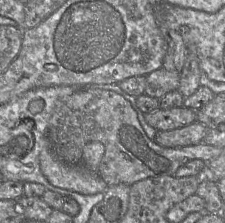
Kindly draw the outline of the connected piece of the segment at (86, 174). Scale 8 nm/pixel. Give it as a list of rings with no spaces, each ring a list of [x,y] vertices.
[[[51,142],[39,154],[39,166],[47,180],[56,187],[84,195],[103,193],[108,185],[97,170],[104,155],[104,145],[88,142],[83,148],[81,164],[67,164],[53,152]]]

